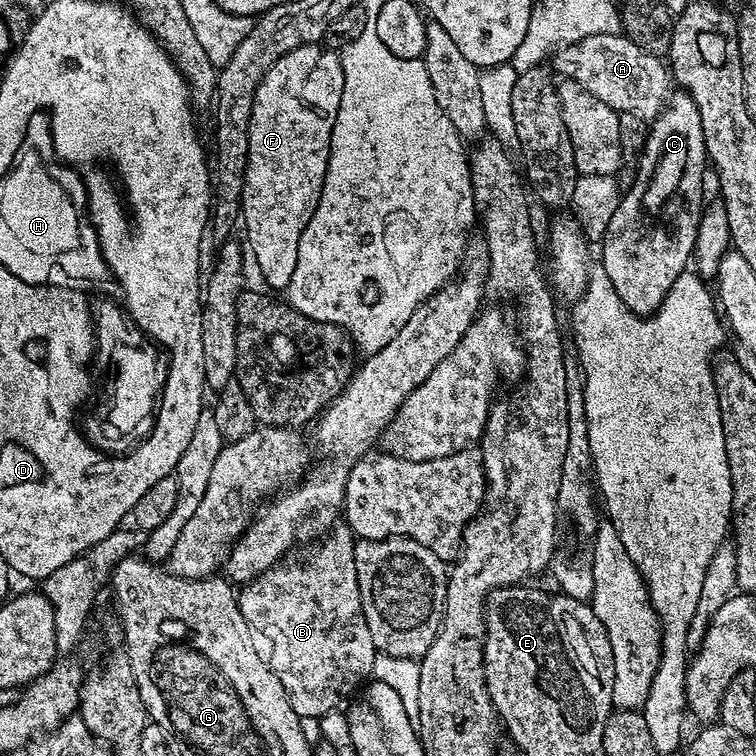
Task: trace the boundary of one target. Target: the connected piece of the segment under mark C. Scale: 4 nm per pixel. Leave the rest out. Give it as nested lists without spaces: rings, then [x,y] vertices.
[[[673,91],[663,112],[651,122],[647,130],[648,141],[645,142],[644,153],[640,156],[636,177],[633,178],[632,185],[621,195],[618,210],[614,210],[614,218],[610,218],[610,226],[606,226],[606,234],[602,239],[602,266],[606,270],[606,278],[610,278],[618,298],[622,298],[624,305],[635,316],[643,317],[650,316],[660,309],[666,294],[670,294],[670,286],[674,286],[678,274],[682,274],[693,259],[700,214],[706,207],[704,164],[706,168],[709,163],[702,134],[702,118],[698,114],[694,98],[687,92]]]

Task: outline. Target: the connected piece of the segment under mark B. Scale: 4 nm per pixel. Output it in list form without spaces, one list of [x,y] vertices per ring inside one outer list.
[[[344,522],[337,523],[329,532],[332,533],[325,538],[324,545],[322,545],[321,548],[309,558],[308,568],[284,568],[285,566],[269,568],[268,571],[263,572],[260,576],[249,580],[238,592],[242,614],[251,628],[259,633],[261,637],[264,635],[265,638],[268,639],[268,644],[272,647],[272,656],[270,652],[272,669],[278,674],[278,678],[282,682],[282,686],[290,698],[290,706],[294,706],[294,710],[301,716],[301,718],[308,718],[308,716],[319,718],[325,716],[327,712],[339,709],[341,707],[340,699],[342,699],[343,696],[348,695],[348,697],[351,697],[353,693],[355,693],[357,689],[359,689],[361,685],[372,676],[372,667],[374,666],[374,662],[378,655],[376,647],[374,646],[374,638],[370,638],[370,626],[366,626],[366,614],[362,610],[362,598],[360,597],[360,591],[358,590],[358,570],[354,566],[356,540],[352,535],[351,528],[349,528],[347,523]]]

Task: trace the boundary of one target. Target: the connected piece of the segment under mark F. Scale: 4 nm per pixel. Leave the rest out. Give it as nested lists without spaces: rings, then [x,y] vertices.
[[[307,44],[301,48],[295,48],[292,52],[286,53],[262,78],[262,82],[256,87],[254,94],[254,108],[250,114],[250,150],[246,162],[246,178],[242,186],[242,202],[240,203],[240,215],[242,217],[242,228],[248,235],[246,248],[256,259],[256,268],[264,275],[264,280],[272,288],[287,289],[290,278],[294,278],[294,265],[298,263],[298,242],[302,242],[302,230],[306,230],[306,222],[314,218],[314,210],[318,210],[318,198],[322,194],[322,186],[328,177],[328,159],[330,158],[330,134],[334,130],[334,122],[338,118],[338,106],[342,102],[342,86],[344,85],[344,71],[340,61],[340,52],[320,44]]]

